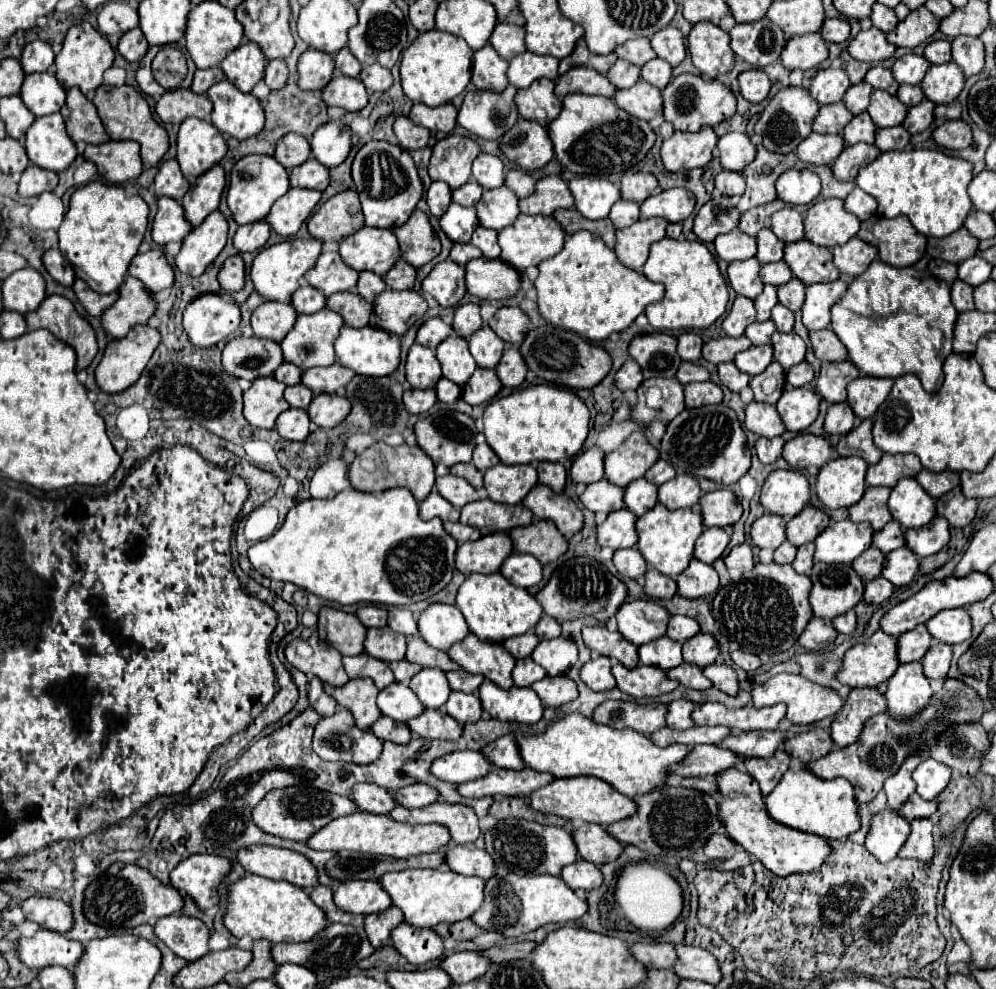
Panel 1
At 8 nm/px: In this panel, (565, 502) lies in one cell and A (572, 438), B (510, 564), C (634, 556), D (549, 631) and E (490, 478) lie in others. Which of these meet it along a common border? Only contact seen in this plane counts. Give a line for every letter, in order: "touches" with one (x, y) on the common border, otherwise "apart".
A: apart
B: apart
C: apart
D: apart
E: touches (528, 492)

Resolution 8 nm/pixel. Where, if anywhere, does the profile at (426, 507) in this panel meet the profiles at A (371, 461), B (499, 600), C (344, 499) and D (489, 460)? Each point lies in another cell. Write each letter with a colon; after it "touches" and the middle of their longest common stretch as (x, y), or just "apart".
A: touches (427, 495)
B: apart
C: touches (427, 519)
D: apart

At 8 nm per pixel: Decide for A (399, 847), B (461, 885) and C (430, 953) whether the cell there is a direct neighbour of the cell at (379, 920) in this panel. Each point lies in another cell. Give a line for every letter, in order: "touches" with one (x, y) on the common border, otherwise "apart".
A: apart
B: touches (400, 911)
C: touches (391, 930)

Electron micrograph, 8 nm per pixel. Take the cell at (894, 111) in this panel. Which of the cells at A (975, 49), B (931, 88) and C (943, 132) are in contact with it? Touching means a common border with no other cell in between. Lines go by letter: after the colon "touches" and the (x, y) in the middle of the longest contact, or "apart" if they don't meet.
A: apart
B: apart
C: apart

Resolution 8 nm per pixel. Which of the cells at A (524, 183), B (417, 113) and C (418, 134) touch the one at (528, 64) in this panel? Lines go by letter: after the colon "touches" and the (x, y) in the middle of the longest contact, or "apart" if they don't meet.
A: apart
B: apart
C: apart

